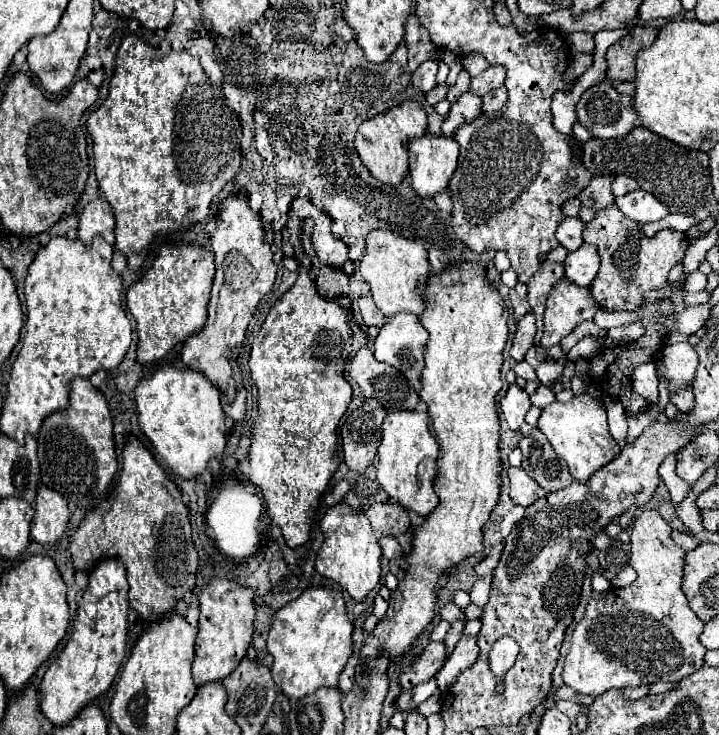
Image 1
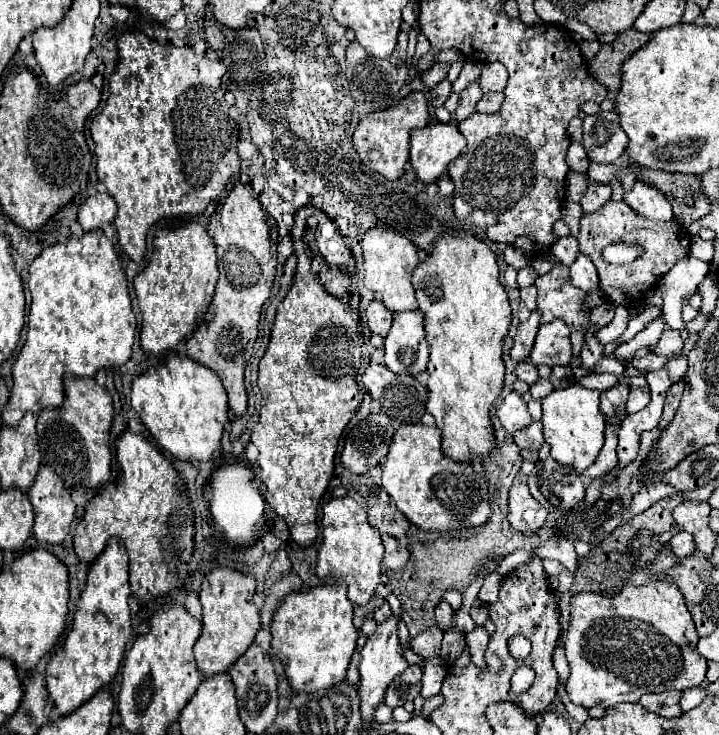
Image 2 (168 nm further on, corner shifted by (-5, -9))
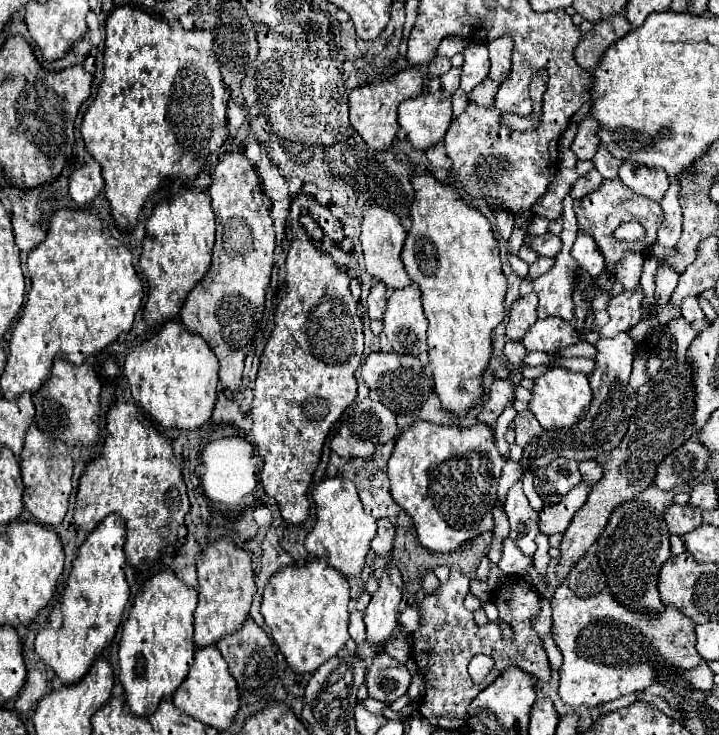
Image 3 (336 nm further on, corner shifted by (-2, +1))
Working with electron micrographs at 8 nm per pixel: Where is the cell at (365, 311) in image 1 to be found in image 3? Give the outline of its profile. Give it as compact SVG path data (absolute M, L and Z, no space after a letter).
M375 282L371 286L371 292L367 296L367 308L369 308L369 318L371 320L381 320L387 304L387 286L383 282Z

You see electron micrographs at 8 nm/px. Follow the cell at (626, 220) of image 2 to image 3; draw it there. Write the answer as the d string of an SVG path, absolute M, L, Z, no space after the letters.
M619 180L603 182L599 186L599 190L593 190L591 194L587 194L587 198L575 200L573 202L573 210L575 210L575 216L577 216L579 232L585 232L585 234L589 234L589 236L595 238L599 250L603 252L603 256L607 260L607 270L609 272L613 272L615 266L621 262L621 256L625 252L629 252L629 248L623 246L625 242L615 242L615 236L613 236L613 232L621 224L637 222L637 224L641 224L645 228L645 238L639 240L637 252L647 254L649 246L657 240L657 228L663 222L663 210L661 210L661 206L657 202L651 202L649 198L643 198L643 196L635 194L633 190L627 190L627 186L623 186L623 182L619 182Z

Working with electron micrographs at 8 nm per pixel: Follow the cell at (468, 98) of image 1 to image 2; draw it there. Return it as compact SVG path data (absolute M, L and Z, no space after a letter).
M474 82L474 84L470 84L466 90L462 90L462 92L460 92L458 108L456 108L456 112L452 114L454 120L456 120L456 122L462 122L462 120L468 118L470 114L474 114L474 112L476 112L476 104L478 104L480 98L482 98L482 92L480 92L478 82Z

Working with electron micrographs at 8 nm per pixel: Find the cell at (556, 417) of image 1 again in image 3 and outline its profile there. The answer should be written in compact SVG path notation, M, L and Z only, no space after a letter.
M549 368L545 374L541 374L539 378L533 380L533 388L531 388L531 402L529 402L529 410L535 414L535 418L539 420L539 424L547 430L551 428L567 428L567 426L575 426L577 420L585 414L587 406L593 400L591 388L589 388L589 380L585 374L573 374L567 372L563 368Z

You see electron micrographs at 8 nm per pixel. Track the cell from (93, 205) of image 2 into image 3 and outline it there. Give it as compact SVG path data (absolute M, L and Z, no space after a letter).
M93 160L89 164L83 164L81 168L75 168L69 174L69 194L79 206L87 206L103 188L101 178L101 166Z

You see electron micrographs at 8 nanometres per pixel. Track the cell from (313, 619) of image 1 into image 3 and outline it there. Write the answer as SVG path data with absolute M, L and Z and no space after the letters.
M323 558L305 562L301 566L293 564L279 568L263 590L261 614L289 666L297 674L315 672L329 658L337 656L337 652L349 640L349 582Z

